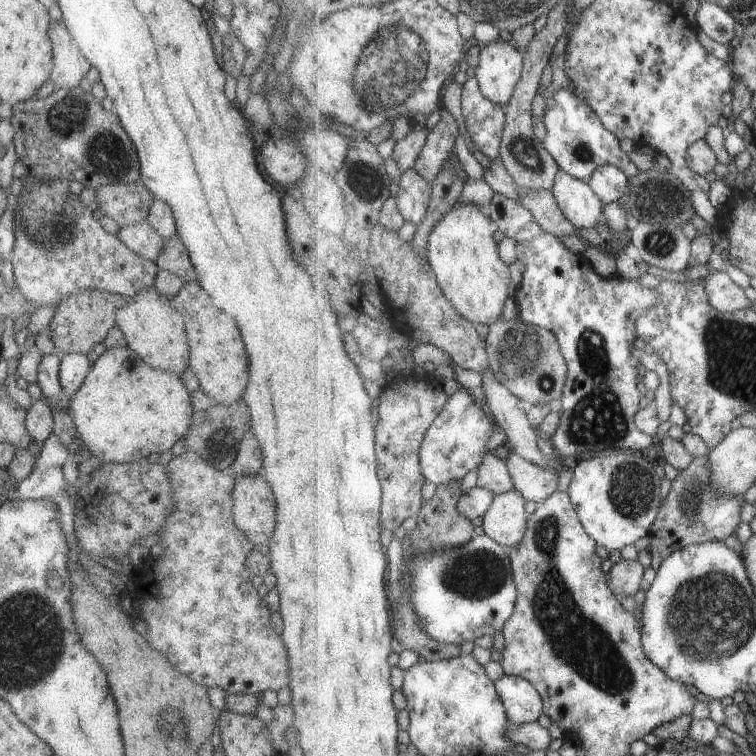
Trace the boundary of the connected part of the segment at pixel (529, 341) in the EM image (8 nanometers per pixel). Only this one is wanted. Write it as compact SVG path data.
M520 317L499 319L491 324L486 337L491 368L499 382L519 396L528 407L536 404L554 404L563 398L567 380L568 362L561 352L556 333L537 324L525 322Z

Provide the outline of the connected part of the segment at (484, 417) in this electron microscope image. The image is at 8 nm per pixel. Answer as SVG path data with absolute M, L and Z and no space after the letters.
M459 388L453 393L445 404L444 411L437 417L435 423L429 428L424 438L424 443L421 445L420 462L425 471L426 479L435 485L441 485L451 481L461 481L473 469L478 469L484 461L488 451L485 448L487 440L497 431L497 424L491 417L488 410L477 408L475 399L467 389Z

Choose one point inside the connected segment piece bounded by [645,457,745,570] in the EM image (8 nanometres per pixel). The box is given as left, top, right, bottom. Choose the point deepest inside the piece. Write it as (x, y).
(693, 512)

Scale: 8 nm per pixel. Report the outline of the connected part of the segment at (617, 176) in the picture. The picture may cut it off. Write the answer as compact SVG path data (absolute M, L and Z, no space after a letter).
M606 164L591 175L590 184L605 204L619 200L629 190L630 177L618 166Z

